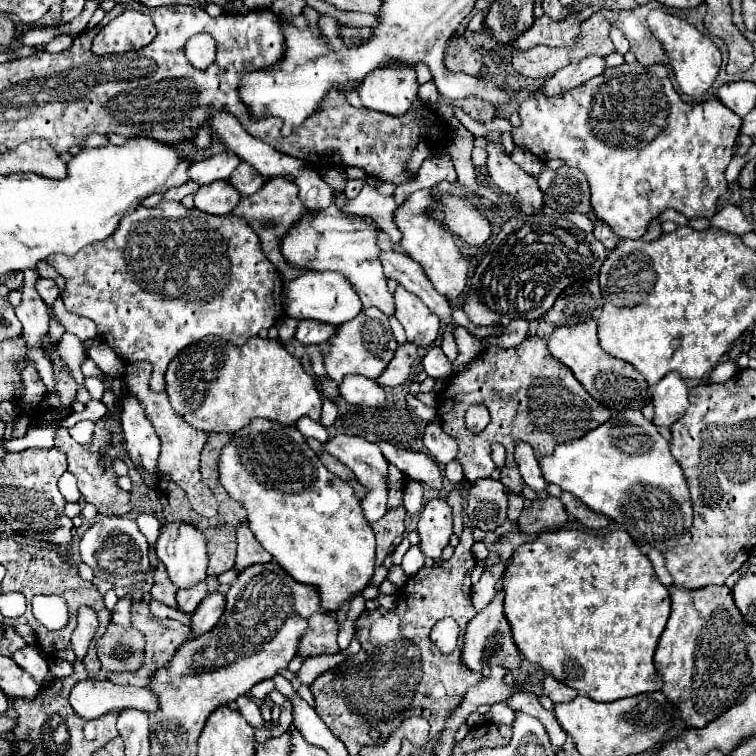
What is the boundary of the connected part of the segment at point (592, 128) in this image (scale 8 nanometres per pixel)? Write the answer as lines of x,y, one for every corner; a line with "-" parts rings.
640,62
608,68
600,76
556,98
544,98
544,94
532,92
520,104
518,114
522,126
512,132
514,144
530,150
540,160
560,158
566,166
580,170
590,184
594,216
622,238
640,238
648,222
668,208
678,210
686,218
712,218
718,198
728,190
724,170
732,160
742,124
742,118
716,96
700,104
682,102
670,82
668,66
640,66

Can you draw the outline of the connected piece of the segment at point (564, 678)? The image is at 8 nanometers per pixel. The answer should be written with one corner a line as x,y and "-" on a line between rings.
554,530
554,532
542,532
534,542
522,544
516,548
512,564
504,572
504,614
510,620
512,636
518,646
518,650
534,664
556,676
562,684
578,690
580,694
596,700
596,702
610,702
620,700
626,696
636,696
642,692
656,692
662,690
662,680
654,668
654,650
658,644
658,638
666,626
668,614
670,614
670,594
666,586
660,584
660,580
654,574
652,562
648,556
642,554
642,550
636,546
636,542
630,538
628,532
610,532
606,536
592,536
582,530

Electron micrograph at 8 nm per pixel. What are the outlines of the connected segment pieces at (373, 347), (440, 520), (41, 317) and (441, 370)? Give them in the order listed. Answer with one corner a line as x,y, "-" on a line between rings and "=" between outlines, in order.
368,308
360,312
360,316
352,318
352,322
346,322
344,326
338,326
334,336
330,338
330,352
324,356
324,366
328,376
340,384
344,376
350,374
362,374
366,378
376,380
388,366
388,362
394,358
398,342
392,336
388,316
382,314
378,308
=
430,500
418,518
420,550
424,556
438,560
444,546
448,546
452,536
452,510
444,500
=
32,270
24,272
24,286
22,286
22,302
16,306
16,316
22,322
22,338
26,348
42,348
42,340
48,334
50,314
40,296
34,290
38,274
=
430,346
426,350
426,356
422,358
422,364
424,364
426,374
432,376
434,380
450,376
452,372
452,360
448,360
448,356
442,352
440,346

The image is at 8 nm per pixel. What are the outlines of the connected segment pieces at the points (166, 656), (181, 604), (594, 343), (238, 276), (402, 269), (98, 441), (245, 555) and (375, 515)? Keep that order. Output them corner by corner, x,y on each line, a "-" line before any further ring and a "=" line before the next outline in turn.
140,600
140,602
134,602
134,604
132,604
132,626
134,626
138,632
142,632
144,638
146,638
144,664
142,664
142,668
138,668
136,672
110,672
110,674
108,674
108,680
118,685
146,687
148,682
150,682
150,678
152,678
152,674
156,672
156,668
160,670
162,666
170,664
170,660
172,660
172,656
176,654
176,650
178,650
186,640
192,638
192,630
190,630
190,626
180,624
180,622
176,622
176,620
160,620
160,618
156,618
156,616
150,612
146,600
=
206,580
198,582
196,586
190,586
190,588
180,588
178,590
178,610
182,612
194,612
200,604
200,600
204,600
204,596
208,594
206,590
=
596,320
580,322
574,326
560,326
552,332
548,340
550,354
568,366
576,380
586,388
586,392
598,400
602,406
610,408
612,412
622,410
642,410
646,404
650,404
650,386
646,378
628,362
616,360
614,356
606,354
598,344
598,326
=
160,202
156,208
138,206
120,220
110,238
84,246
74,256
50,254
46,262
66,280
62,300
68,312
94,320
98,336
120,360
148,360
154,366
150,378
152,392
164,390
164,370
182,348
210,334
242,346
260,330
274,326
276,318
280,320
284,314
280,274
276,274
272,262
262,254
260,238
254,230
240,218
212,216
198,208
188,210
180,202
=
380,252
378,260
382,262
384,268
384,276
388,280
396,280
400,286
404,286
406,290
410,290
412,294
416,294
418,298
422,298
422,302
444,322
450,324
452,316
450,316
450,302
436,292
436,288
432,286
432,282
426,278
426,274
420,270
420,264
412,262
412,258
408,258
402,252
=
114,410
114,414
106,422
96,424
92,444
84,444
84,446
76,444
76,442
72,442
68,430
64,430
64,428
56,430
56,446
66,454
68,470
78,478
78,488
80,488
82,496
86,498
86,502
94,504
98,508
98,514
102,514
102,516
126,516
134,510
128,492
124,492
116,486
118,476
112,470
114,456
124,458
120,430
122,430
120,428
120,410
=
244,524
238,532
238,556
236,556
236,566
238,570
244,570
252,564
266,564
270,562
272,556
258,544
250,528
=
334,436
324,444
324,450
344,462
358,478
360,484
368,488
368,496
362,500
362,510
368,522
376,522
386,514
386,474
388,474
388,462
382,456
380,448
374,442
368,442
360,436

